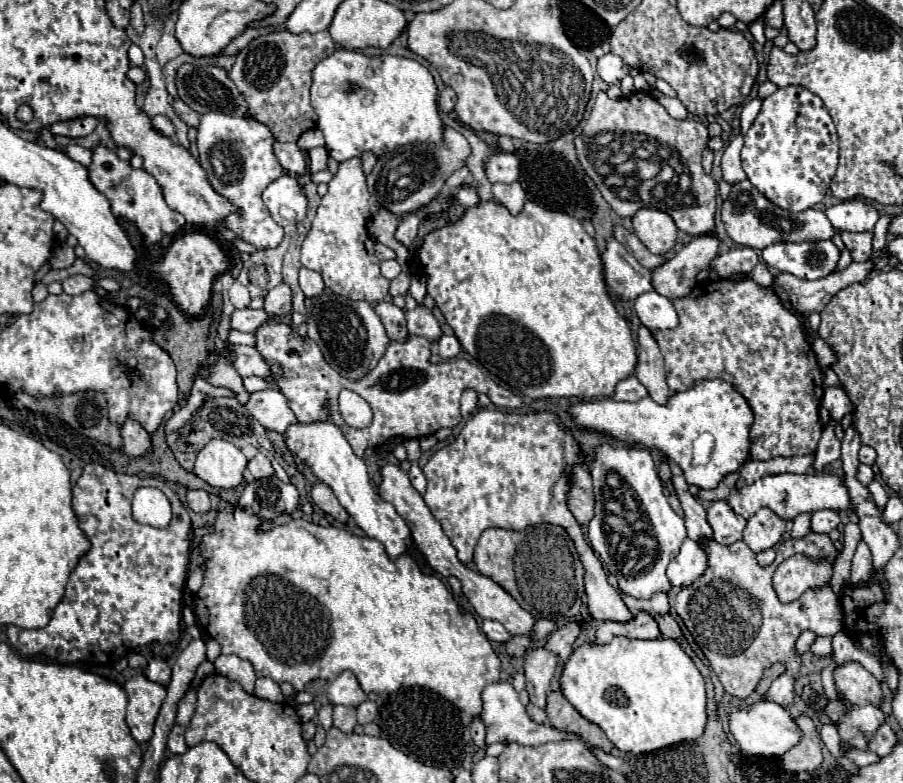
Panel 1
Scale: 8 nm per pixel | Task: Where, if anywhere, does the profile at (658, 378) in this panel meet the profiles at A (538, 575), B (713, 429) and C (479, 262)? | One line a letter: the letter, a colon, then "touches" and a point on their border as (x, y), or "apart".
A: apart
B: touches (658, 402)
C: touches (636, 355)

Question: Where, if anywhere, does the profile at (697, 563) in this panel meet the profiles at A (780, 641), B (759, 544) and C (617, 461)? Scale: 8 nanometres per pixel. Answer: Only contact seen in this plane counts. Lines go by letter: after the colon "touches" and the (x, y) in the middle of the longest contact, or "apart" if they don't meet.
A: touches (704, 570)
B: apart
C: touches (669, 563)

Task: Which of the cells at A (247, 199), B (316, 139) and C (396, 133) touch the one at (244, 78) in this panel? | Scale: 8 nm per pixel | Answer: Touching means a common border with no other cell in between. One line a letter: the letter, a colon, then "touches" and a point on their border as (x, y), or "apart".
A: touches (266, 125)
B: touches (305, 131)
C: touches (311, 83)

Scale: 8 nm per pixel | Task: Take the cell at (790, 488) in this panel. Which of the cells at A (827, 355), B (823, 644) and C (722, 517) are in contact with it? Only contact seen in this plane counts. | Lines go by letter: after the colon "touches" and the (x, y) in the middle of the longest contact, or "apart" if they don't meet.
A: apart
B: apart
C: touches (735, 512)

